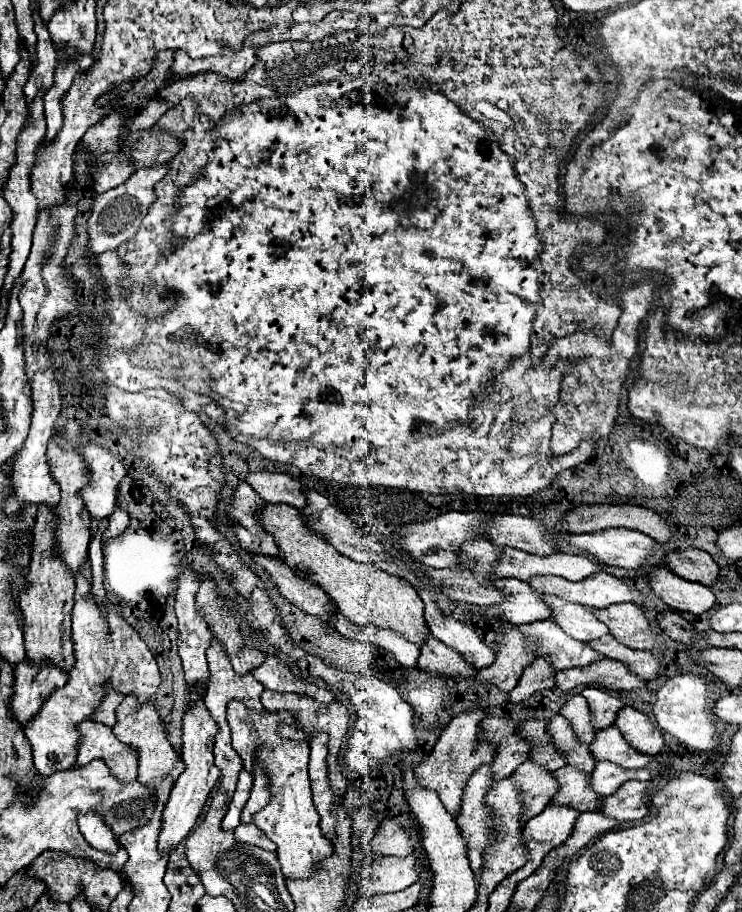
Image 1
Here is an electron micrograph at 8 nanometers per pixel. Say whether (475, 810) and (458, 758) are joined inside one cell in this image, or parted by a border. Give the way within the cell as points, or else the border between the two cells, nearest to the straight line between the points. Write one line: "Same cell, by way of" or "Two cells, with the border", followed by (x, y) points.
Two cells, with the border (455, 819), (459, 816), (463, 793), (467, 781), (470, 779), (471, 773), (474, 773), (475, 769), (478, 769), (481, 765), (491, 764)

